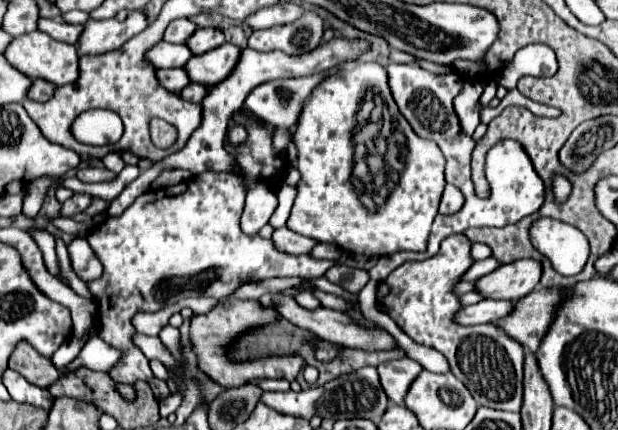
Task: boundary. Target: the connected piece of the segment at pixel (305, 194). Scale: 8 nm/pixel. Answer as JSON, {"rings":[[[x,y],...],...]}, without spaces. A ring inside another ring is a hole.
{"rings":[[[368,62],[356,64],[354,68],[344,68],[340,74],[330,76],[316,86],[300,114],[294,144],[298,148],[296,166],[300,170],[300,182],[296,186],[298,194],[286,222],[290,230],[318,242],[336,244],[348,254],[388,256],[400,250],[426,250],[430,226],[438,214],[440,196],[446,184],[444,156],[436,142],[414,134],[406,118],[394,108],[386,82],[386,70],[380,64]],[[382,170],[388,170],[388,180],[380,178]]]}

